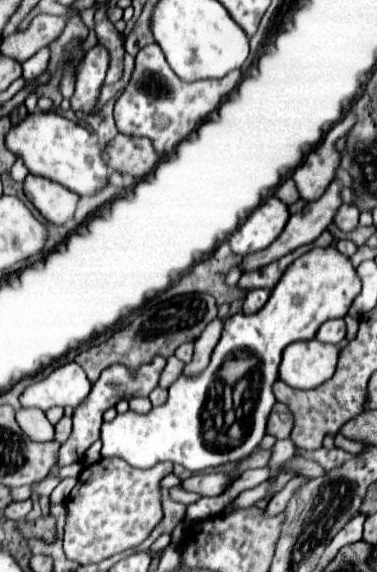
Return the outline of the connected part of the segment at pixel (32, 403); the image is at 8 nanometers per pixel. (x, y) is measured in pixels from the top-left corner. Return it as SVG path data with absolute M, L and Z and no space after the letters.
M68 362L66 366L56 368L44 380L30 384L22 396L22 408L40 408L50 410L54 406L60 408L76 408L90 392L92 384L86 378L86 372L76 362Z

